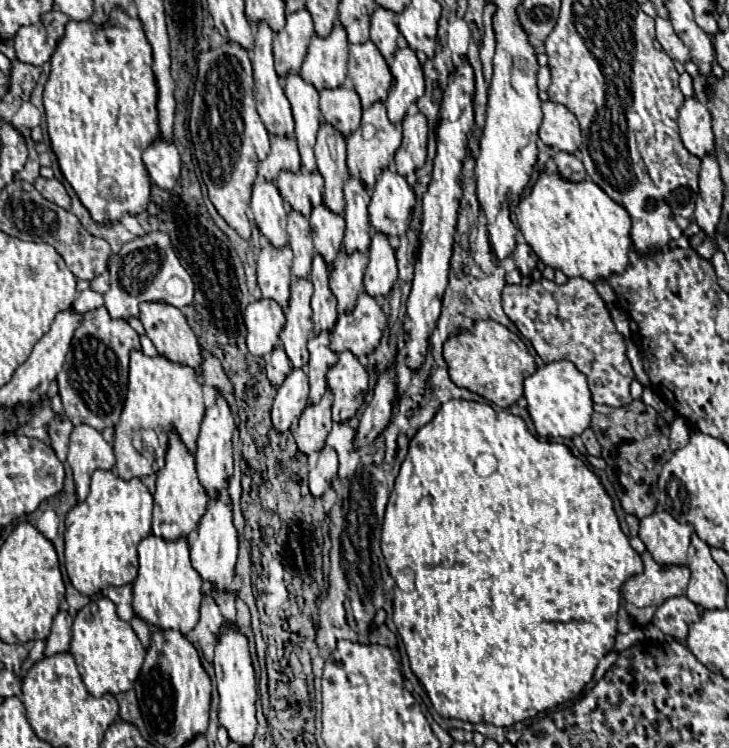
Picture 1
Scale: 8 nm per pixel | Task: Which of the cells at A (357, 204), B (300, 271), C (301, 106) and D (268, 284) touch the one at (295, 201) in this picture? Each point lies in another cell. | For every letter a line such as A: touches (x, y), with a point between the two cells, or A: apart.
A: apart
B: touches (299, 212)
C: touches (308, 172)
D: apart

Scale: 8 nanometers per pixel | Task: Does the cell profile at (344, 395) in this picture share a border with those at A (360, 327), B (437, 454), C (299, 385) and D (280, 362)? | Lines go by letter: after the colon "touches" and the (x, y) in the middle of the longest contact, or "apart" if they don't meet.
A: touches (349, 352)
B: apart
C: apart
D: apart

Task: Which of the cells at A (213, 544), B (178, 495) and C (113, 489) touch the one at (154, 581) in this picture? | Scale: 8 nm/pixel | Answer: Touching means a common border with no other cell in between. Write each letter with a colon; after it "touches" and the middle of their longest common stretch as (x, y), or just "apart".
A: touches (191, 561)
B: touches (168, 539)
C: touches (138, 556)

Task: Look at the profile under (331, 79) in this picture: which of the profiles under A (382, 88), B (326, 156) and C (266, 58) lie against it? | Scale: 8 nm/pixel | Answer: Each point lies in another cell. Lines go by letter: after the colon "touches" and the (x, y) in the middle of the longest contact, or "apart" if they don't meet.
A: touches (347, 62)
B: apart
C: apart

